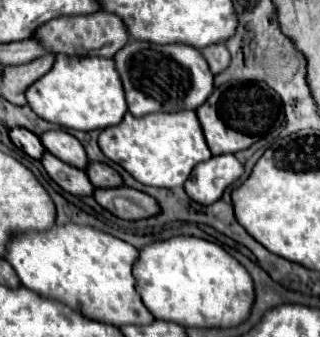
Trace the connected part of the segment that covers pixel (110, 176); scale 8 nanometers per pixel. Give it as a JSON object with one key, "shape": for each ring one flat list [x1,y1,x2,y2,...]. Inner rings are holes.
{"shape":[[91,162,85,172,95,188,121,188,123,186,123,178,107,164]]}

